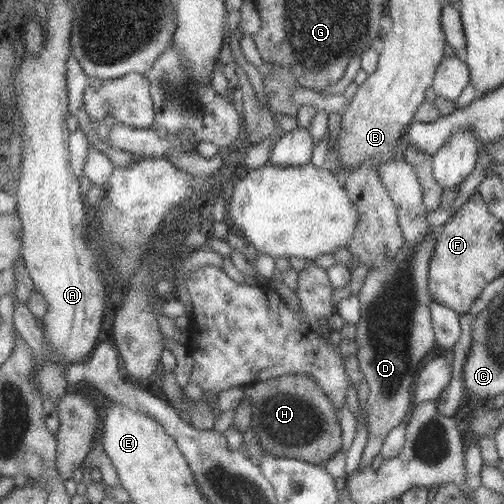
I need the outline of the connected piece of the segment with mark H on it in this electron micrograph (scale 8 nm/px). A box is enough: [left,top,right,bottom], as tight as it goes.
[242,375,340,466]

